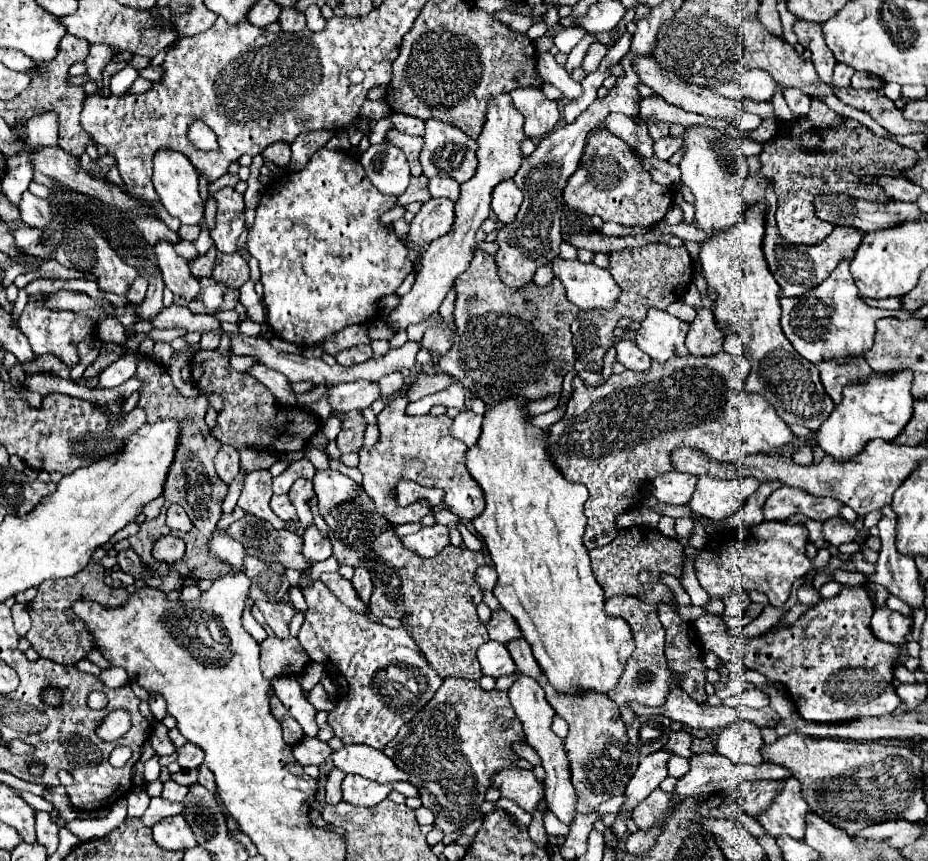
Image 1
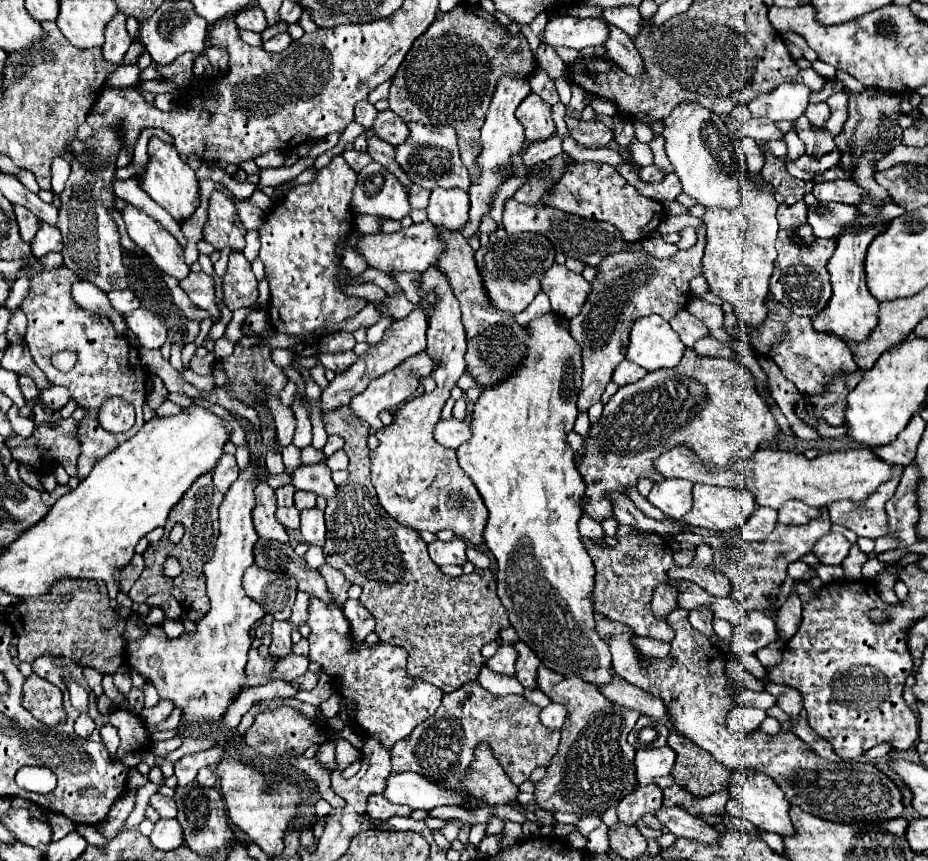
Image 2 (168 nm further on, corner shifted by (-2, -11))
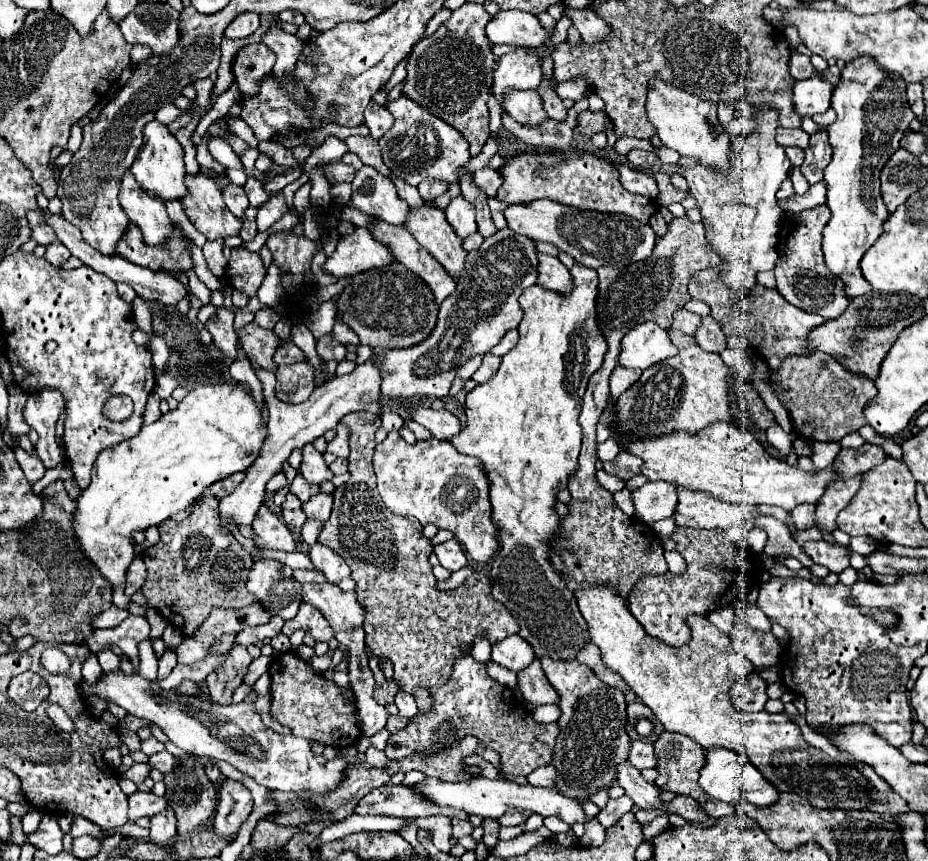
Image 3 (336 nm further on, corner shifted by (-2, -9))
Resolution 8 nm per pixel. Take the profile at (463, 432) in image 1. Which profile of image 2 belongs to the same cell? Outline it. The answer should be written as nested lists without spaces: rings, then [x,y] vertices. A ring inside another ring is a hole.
[[[449,418],[449,420],[439,420],[439,424],[435,426],[435,440],[445,446],[445,448],[459,448],[459,444],[467,442],[471,438],[471,432],[469,432],[469,422],[461,422],[461,420],[455,420],[455,418]]]

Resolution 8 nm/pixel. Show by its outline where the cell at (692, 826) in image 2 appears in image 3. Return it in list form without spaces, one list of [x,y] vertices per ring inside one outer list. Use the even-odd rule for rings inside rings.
[[[629,762],[617,766],[617,784],[625,790],[625,794],[643,810],[665,810],[665,800],[661,792],[651,782],[645,782],[639,770],[635,770]]]

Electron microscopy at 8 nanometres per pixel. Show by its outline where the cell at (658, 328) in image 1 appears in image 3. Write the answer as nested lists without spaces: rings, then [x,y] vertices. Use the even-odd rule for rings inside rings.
[[[643,322],[629,330],[621,340],[619,364],[625,368],[645,370],[677,354],[669,334],[657,322]]]

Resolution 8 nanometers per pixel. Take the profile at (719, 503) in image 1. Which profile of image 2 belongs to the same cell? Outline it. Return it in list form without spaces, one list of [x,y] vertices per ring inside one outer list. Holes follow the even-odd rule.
[[[707,484],[693,486],[693,508],[683,516],[691,526],[709,530],[731,530],[743,526],[755,512],[755,500],[737,488]]]

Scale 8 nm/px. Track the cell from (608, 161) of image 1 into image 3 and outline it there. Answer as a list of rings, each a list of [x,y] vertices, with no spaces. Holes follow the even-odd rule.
[[[519,154],[507,158],[499,168],[503,174],[503,186],[497,192],[497,198],[505,204],[523,204],[531,200],[549,198],[565,206],[597,212],[615,212],[627,214],[639,222],[649,222],[657,212],[657,202],[653,198],[643,198],[641,194],[631,194],[623,190],[619,182],[619,172],[607,160],[595,154],[583,154],[579,158],[561,158],[559,154]]]

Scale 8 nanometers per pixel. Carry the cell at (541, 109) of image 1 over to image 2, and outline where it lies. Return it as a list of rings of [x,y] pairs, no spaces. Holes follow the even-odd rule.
[[[529,94],[515,112],[517,120],[525,128],[525,138],[529,142],[547,140],[555,134],[555,122],[551,118],[551,106],[543,102],[537,94]]]

